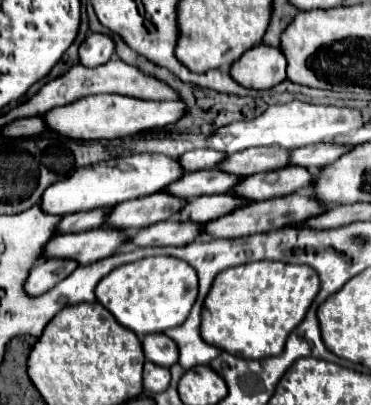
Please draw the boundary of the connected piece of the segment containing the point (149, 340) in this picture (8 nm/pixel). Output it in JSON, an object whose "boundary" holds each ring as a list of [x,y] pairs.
{"boundary":[[[164,333],[146,335],[142,347],[146,359],[154,363],[162,363],[162,367],[172,367],[178,361],[178,345]]]}

